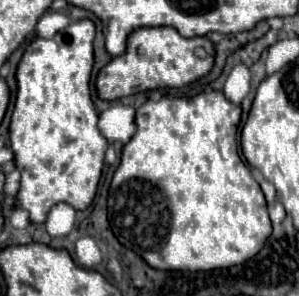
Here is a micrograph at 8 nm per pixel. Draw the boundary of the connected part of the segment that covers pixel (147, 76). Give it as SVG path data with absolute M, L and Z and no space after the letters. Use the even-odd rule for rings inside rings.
M140 27L136 31L132 31L128 35L126 41L126 51L118 57L114 57L108 65L104 65L98 75L96 75L96 93L100 99L104 101L112 101L112 99L120 99L132 93L140 93L140 91L148 91L148 89L158 89L158 87L182 87L202 75L206 75L212 69L214 63L214 45L206 39L206 37L192 37L192 39L184 39L174 27ZM196 47L204 47L206 49L206 57L198 59L194 55Z

